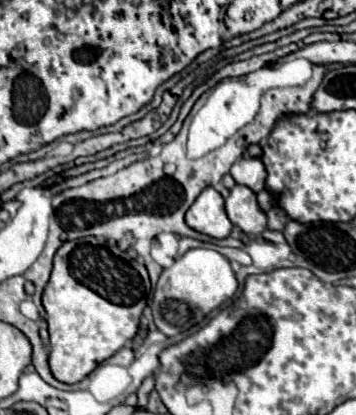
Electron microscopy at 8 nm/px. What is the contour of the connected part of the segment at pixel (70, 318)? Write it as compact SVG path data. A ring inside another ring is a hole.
M95 237L65 241L55 253L51 279L43 291L49 323L49 369L61 383L79 383L99 363L113 357L135 337L147 305L151 283L141 261L127 257L117 245L95 245Z

